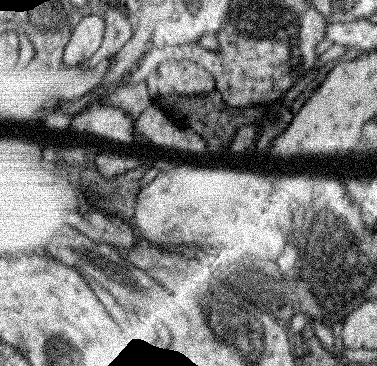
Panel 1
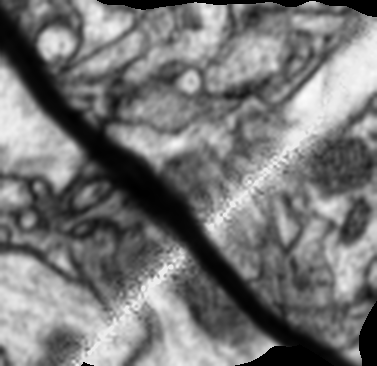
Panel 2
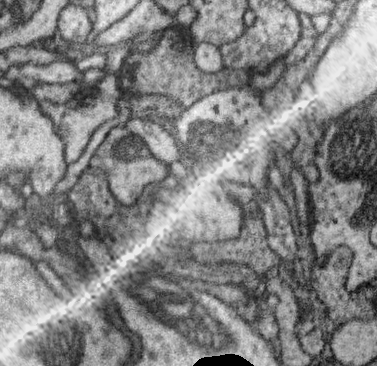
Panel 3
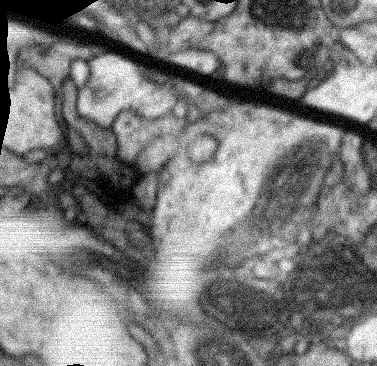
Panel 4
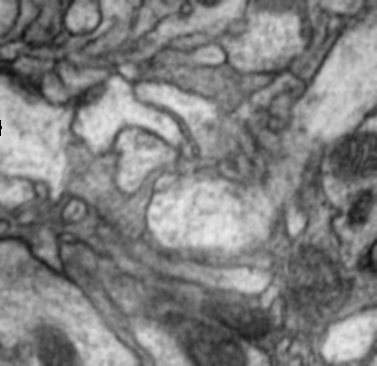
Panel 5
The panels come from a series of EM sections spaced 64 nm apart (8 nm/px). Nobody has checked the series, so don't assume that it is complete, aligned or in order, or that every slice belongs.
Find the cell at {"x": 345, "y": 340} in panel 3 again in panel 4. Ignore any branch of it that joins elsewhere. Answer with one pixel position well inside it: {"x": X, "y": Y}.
{"x": 376, "y": 339}

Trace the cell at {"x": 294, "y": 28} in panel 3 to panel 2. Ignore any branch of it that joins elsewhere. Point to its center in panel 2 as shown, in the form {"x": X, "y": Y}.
{"x": 263, "y": 48}

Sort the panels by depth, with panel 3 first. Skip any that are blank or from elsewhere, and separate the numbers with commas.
3, 2, 5, 1, 4

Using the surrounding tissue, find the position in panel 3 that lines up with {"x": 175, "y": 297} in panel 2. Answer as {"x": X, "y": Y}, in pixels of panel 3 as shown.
{"x": 163, "y": 325}

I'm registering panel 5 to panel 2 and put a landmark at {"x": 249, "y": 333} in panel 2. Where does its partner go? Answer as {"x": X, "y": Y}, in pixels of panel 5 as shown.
{"x": 233, "y": 364}

